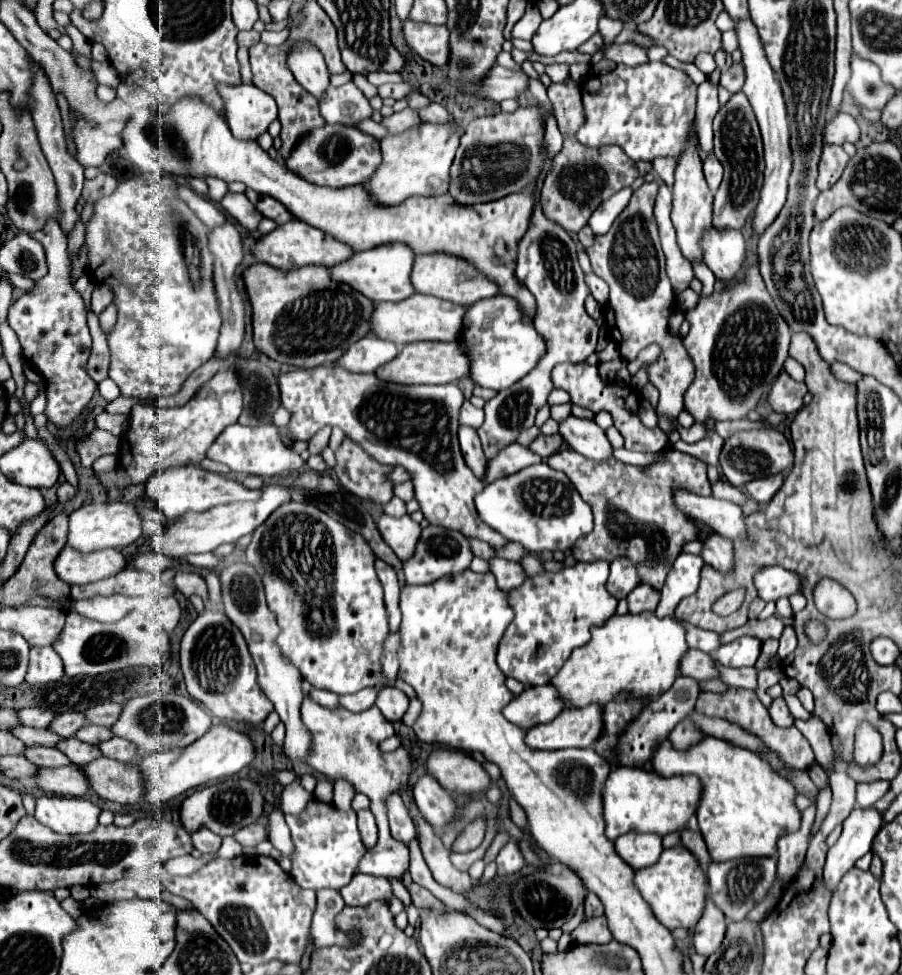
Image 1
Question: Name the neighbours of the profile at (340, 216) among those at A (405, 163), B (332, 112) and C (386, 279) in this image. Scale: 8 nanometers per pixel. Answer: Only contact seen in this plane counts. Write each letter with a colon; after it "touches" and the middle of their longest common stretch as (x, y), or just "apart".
A: touches (402, 201)
B: apart
C: touches (388, 243)

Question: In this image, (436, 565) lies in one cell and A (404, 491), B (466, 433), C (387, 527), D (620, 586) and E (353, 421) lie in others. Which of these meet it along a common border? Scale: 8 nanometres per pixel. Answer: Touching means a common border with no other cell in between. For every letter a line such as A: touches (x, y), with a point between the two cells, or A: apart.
A: apart
B: apart
C: touches (415, 548)
D: apart
E: touches (451, 529)

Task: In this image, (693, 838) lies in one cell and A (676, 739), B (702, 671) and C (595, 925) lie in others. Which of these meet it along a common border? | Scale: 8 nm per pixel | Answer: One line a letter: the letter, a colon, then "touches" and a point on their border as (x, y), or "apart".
A: apart
B: apart
C: apart

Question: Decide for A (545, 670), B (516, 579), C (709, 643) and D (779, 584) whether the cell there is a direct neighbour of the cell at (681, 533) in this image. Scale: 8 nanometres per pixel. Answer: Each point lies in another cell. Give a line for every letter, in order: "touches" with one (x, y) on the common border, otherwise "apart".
A: touches (593, 560)
B: apart
C: apart
D: apart

